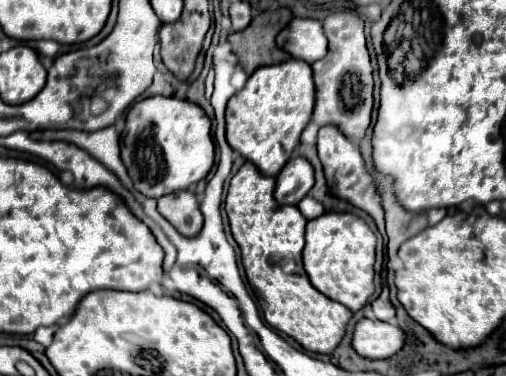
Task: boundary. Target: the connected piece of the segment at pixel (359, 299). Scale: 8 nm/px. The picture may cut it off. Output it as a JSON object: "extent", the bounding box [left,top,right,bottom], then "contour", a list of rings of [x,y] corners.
{"extent":[303,212,375,310],"contour":[[[325,212],[319,218],[307,222],[305,248],[303,248],[305,272],[311,284],[327,298],[341,302],[349,310],[361,310],[369,296],[375,292],[373,286],[373,264],[375,264],[375,234],[355,214]]]}

